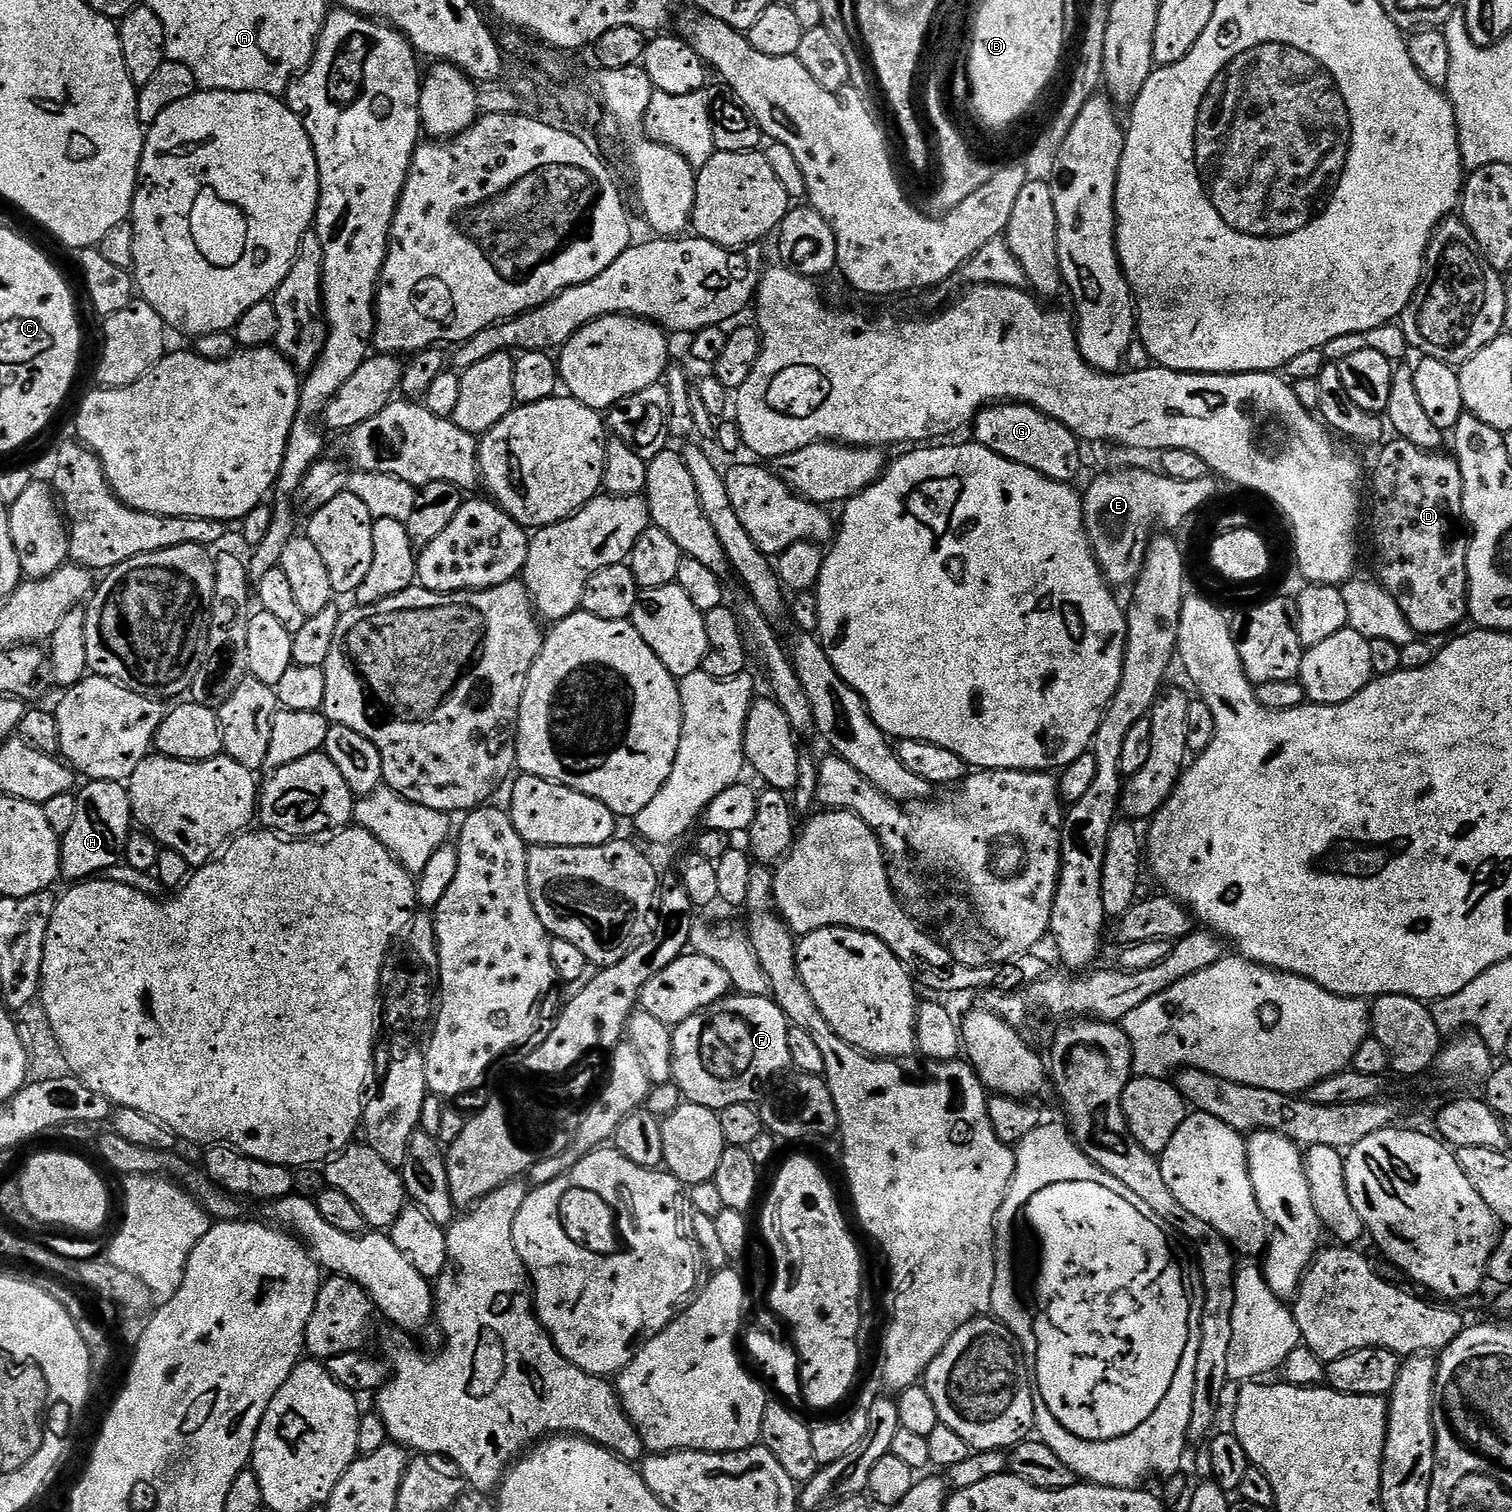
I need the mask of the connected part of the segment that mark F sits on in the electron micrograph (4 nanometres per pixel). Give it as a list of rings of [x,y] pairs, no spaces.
[[[739,994],[725,996],[717,1004],[695,1012],[681,1024],[675,1025],[672,1034],[672,1049],[674,1050],[672,1079],[675,1087],[680,1087],[680,1092],[684,1095],[681,1097],[687,1103],[706,1106],[713,1110],[734,1106],[734,1102],[753,1103],[761,1095],[765,1085],[769,1083],[767,1080],[771,1076],[779,1077],[785,1071],[783,1068],[789,1067],[789,1027],[790,1021],[784,1015],[784,1011],[777,1006],[775,1000],[768,996],[741,996]]]

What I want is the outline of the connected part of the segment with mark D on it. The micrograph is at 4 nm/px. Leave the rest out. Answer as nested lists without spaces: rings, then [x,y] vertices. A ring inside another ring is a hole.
[[[1399,438],[1390,440],[1379,449],[1380,457],[1377,458],[1376,469],[1372,472],[1372,540],[1376,543],[1374,576],[1390,598],[1398,604],[1406,622],[1416,634],[1432,638],[1428,636],[1440,636],[1448,631],[1451,633],[1459,629],[1459,624],[1468,616],[1470,532],[1464,519],[1464,491],[1460,467],[1451,455],[1440,456],[1444,454],[1427,452],[1425,448],[1418,448]]]

